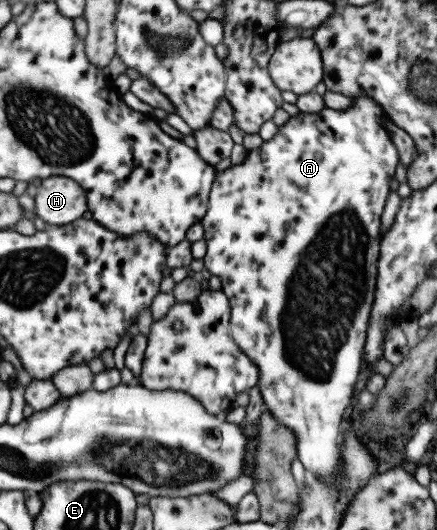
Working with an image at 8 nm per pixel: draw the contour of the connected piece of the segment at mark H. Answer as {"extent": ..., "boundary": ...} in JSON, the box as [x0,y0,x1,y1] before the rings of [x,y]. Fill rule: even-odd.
{"extent":[33,176,85,225],"boundary":[[[50,176],[36,190],[33,213],[46,225],[66,225],[81,218],[85,211],[84,191],[72,179]]]}

